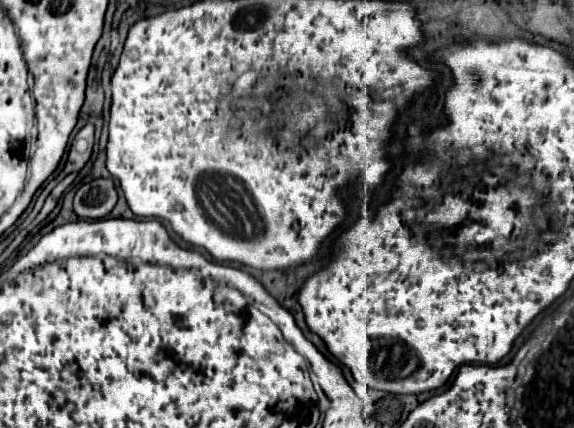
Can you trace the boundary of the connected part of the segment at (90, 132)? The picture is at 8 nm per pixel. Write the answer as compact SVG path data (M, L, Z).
M86 124L74 138L68 154L68 162L64 166L64 172L78 172L84 168L84 164L90 160L94 150L94 124Z

